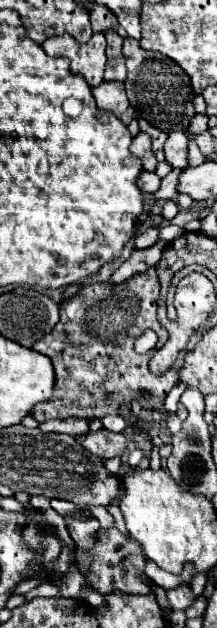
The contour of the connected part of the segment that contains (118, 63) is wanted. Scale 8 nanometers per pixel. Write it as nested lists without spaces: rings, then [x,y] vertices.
[[[106,31],[106,41],[108,41],[108,63],[106,63],[106,73],[104,81],[114,79],[114,81],[124,81],[126,79],[126,67],[124,67],[124,55],[122,55],[122,37],[116,31]]]

